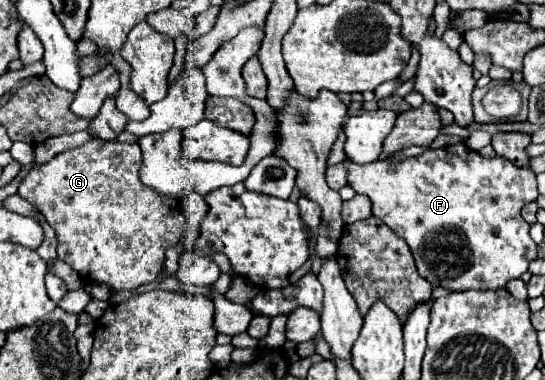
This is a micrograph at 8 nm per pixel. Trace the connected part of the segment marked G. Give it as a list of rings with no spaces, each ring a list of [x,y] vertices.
[[[90,139],[76,149],[58,153],[40,167],[36,165],[18,187],[18,195],[32,203],[56,231],[58,257],[78,271],[82,279],[104,283],[114,291],[132,291],[138,285],[156,281],[164,265],[164,251],[174,245],[188,227],[182,201],[162,197],[140,183],[140,163],[142,151],[136,143]]]

